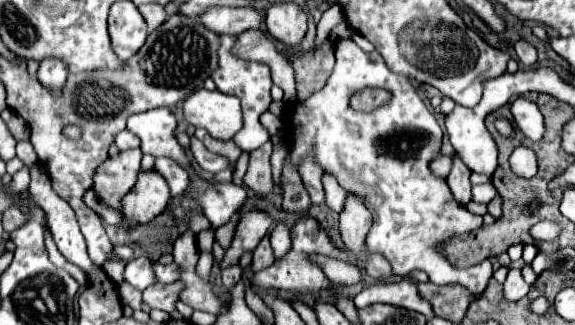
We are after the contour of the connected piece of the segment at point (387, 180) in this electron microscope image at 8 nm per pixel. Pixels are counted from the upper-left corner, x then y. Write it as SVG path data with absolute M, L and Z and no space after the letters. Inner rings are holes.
M340 39L334 45L334 53L336 67L326 89L284 107L282 121L292 139L288 163L298 169L304 157L314 157L322 173L336 175L342 189L360 195L368 203L374 225L366 237L366 245L390 261L394 275L406 277L420 269L428 273L434 285L460 285L480 295L492 277L490 259L462 269L452 265L442 253L442 247L452 237L478 229L482 217L472 215L464 205L456 203L446 181L430 173L428 165L441 152L443 138L434 115L426 109L410 79L388 71L378 51L366 53L352 39ZM364 87L388 89L392 93L390 103L372 113L350 109L350 95Z

